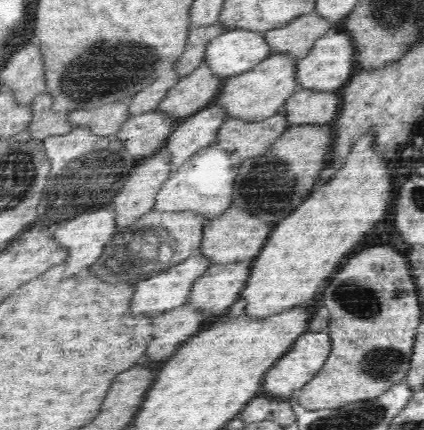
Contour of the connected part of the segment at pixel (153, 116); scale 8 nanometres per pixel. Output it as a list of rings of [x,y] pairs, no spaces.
[[[152,110],[130,116],[117,135],[123,142],[122,146],[139,161],[161,151],[179,123],[178,118]]]

